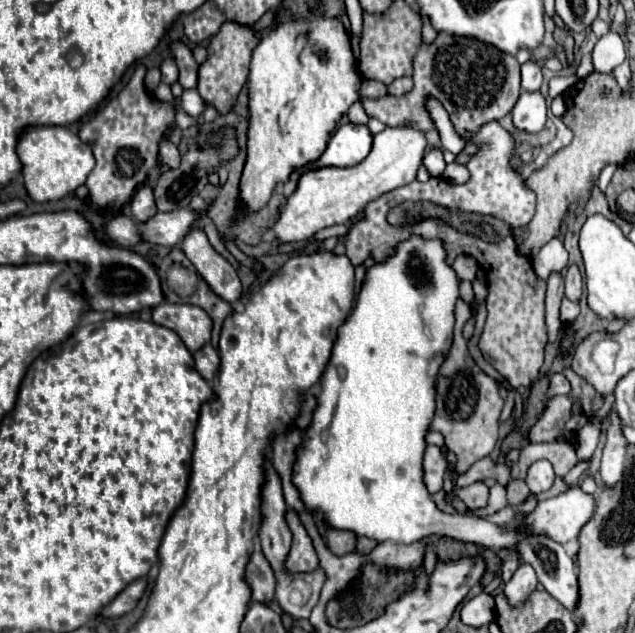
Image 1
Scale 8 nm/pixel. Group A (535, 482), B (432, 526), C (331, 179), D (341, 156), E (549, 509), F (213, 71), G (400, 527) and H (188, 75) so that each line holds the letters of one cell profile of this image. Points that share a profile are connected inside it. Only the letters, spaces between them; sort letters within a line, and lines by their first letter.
A
B G
C
D
E
F
H

